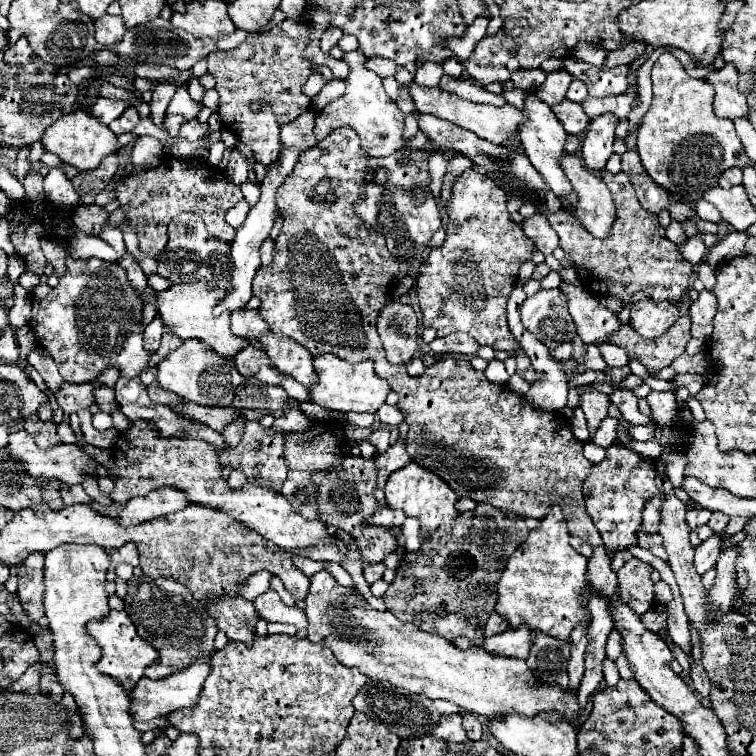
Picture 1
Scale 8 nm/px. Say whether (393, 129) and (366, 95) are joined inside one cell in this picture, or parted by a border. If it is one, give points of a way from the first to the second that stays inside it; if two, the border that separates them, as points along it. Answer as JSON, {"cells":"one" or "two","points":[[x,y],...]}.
{"cells":"one","points":[[375,104]]}

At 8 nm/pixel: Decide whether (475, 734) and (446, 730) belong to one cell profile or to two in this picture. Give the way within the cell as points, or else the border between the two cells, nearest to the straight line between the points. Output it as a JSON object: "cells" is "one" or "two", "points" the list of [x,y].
{"cells":"two","points":[[462,714],[462,726],[463,729],[465,729],[465,731],[467,732],[468,740]]}

